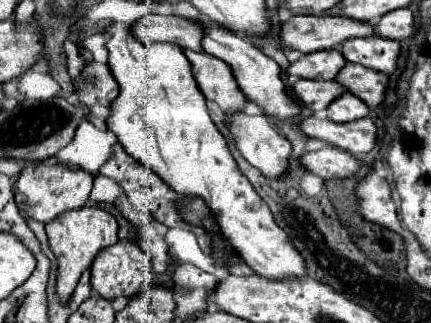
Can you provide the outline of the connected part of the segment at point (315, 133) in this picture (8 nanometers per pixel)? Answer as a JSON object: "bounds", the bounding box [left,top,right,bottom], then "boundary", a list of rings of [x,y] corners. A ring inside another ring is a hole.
{"bounds":[298,116,376,156],"boundary":[[[308,116],[298,126],[308,138],[324,140],[344,152],[354,154],[354,156],[370,152],[376,144],[376,126],[370,118],[360,118],[354,122],[346,122],[346,124],[336,124],[328,118]]]}

